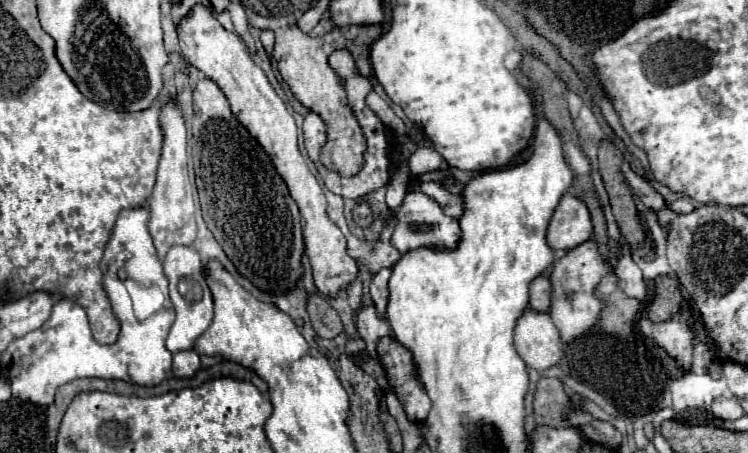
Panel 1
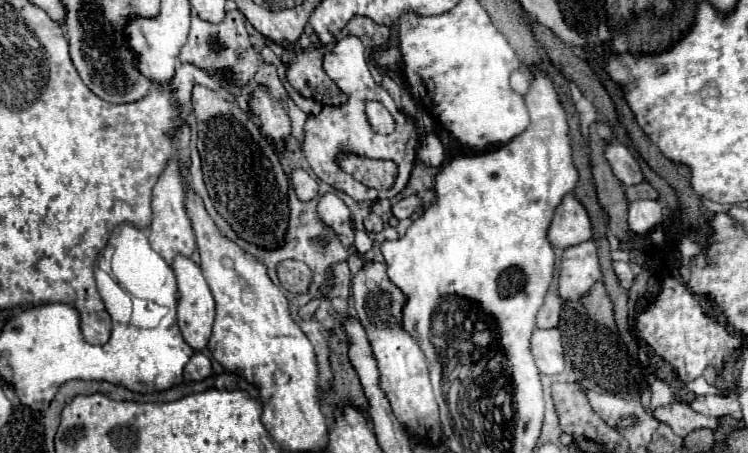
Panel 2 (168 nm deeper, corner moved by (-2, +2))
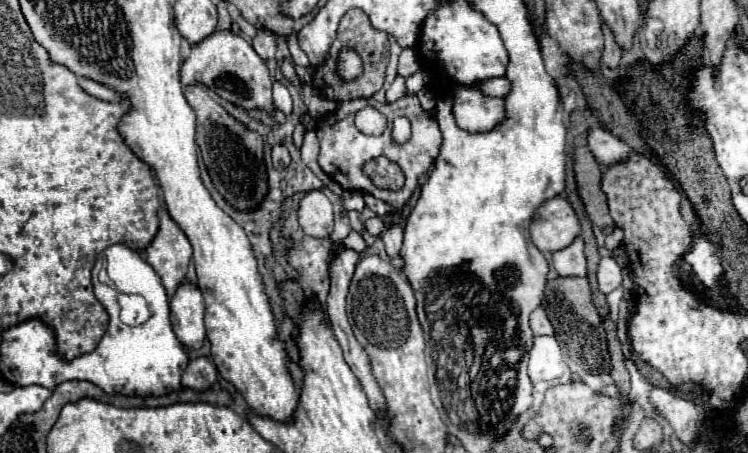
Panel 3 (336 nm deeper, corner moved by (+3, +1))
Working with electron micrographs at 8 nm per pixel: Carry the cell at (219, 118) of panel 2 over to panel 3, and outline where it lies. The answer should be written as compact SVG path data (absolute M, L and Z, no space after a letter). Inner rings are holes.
M190 84L184 88L184 96L192 110L196 112L198 124L198 148L202 152L202 158L206 162L206 168L212 174L214 186L218 192L234 206L240 210L256 208L262 198L268 192L266 186L266 168L262 160L262 138L258 132L248 130L244 124L234 120L216 100L212 100L206 90L202 90L196 84Z

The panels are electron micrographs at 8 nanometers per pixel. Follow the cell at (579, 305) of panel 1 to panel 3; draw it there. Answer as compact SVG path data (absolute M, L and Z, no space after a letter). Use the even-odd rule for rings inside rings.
M578 236L570 246L554 252L552 262L560 276L586 276L586 256L582 238Z

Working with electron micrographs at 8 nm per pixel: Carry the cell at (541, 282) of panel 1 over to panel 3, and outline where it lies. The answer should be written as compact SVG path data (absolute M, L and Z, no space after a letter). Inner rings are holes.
M536 308L530 316L530 328L534 332L534 336L544 336L544 334L554 334L554 328L546 316L546 312L542 308Z

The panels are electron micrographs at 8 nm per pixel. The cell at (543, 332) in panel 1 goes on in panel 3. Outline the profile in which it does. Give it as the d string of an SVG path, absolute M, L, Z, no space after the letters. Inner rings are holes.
M554 336L534 338L534 346L528 354L528 376L532 382L554 380L564 374L564 360Z

